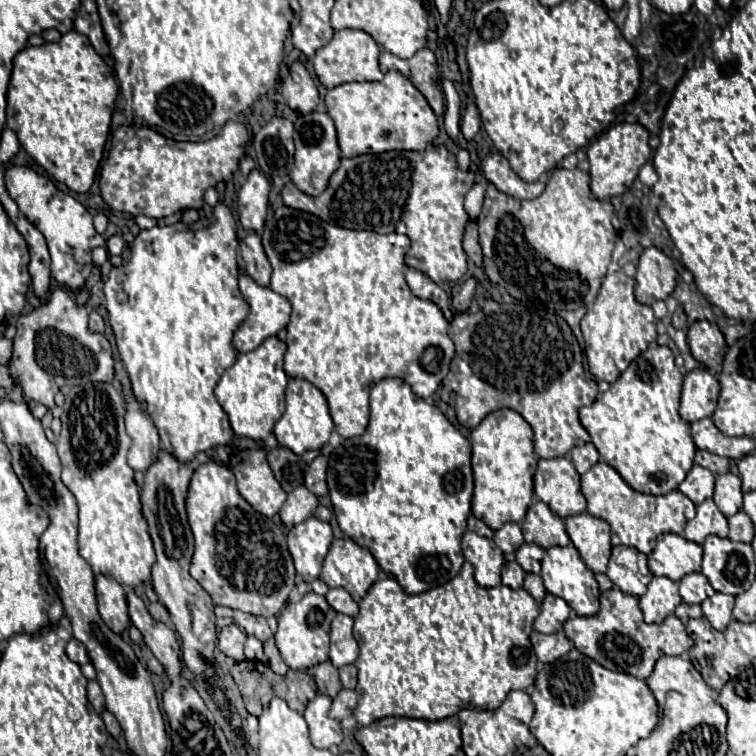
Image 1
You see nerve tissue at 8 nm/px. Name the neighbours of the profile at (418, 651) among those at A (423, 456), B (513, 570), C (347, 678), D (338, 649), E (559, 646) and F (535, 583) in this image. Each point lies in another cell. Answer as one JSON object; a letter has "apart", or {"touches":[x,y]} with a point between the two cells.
{"A":{"touches":[427,589]},"B":{"touches":[511,587]},"C":{"touches":[357,675]},"D":{"touches":[356,640]},"E":{"touches":[533,647]},"F":{"touches":[531,595]}}

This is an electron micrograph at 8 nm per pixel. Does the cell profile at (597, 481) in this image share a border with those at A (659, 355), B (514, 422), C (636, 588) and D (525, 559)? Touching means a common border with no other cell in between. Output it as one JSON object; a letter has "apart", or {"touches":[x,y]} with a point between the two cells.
{"A":{"touches":[630,485]},"B":"apart","C":{"touches":[619,544]},"D":"apart"}

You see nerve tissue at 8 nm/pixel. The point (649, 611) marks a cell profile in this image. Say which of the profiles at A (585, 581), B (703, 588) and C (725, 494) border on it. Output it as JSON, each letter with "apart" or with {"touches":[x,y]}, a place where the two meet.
{"A":"apart","B":{"touches":[678,591]},"C":"apart"}

